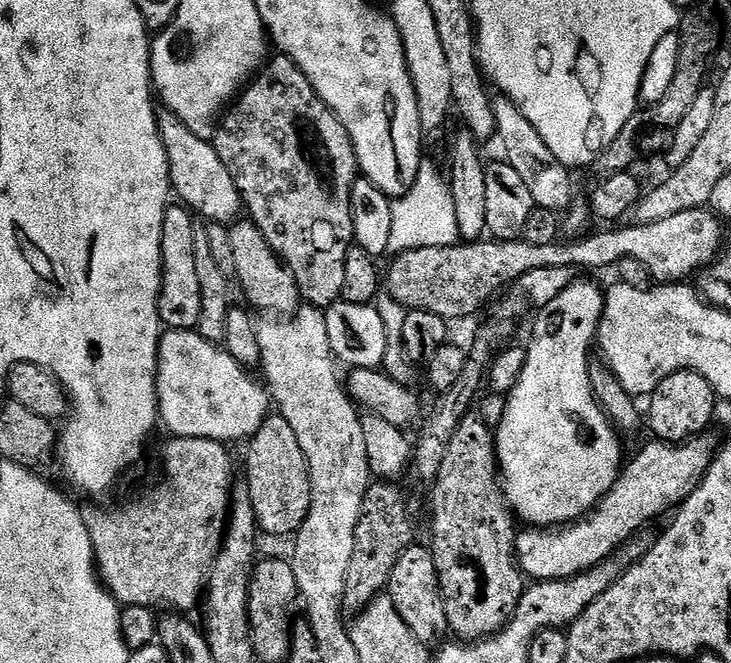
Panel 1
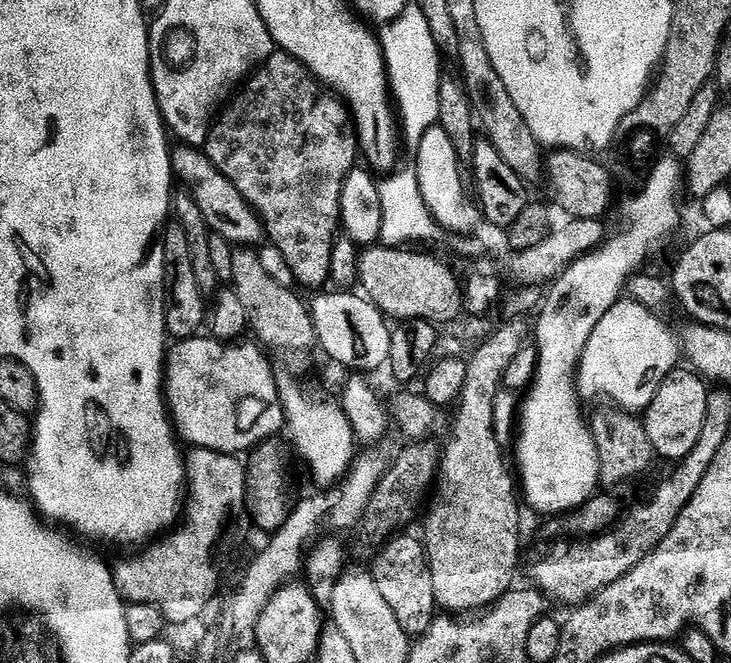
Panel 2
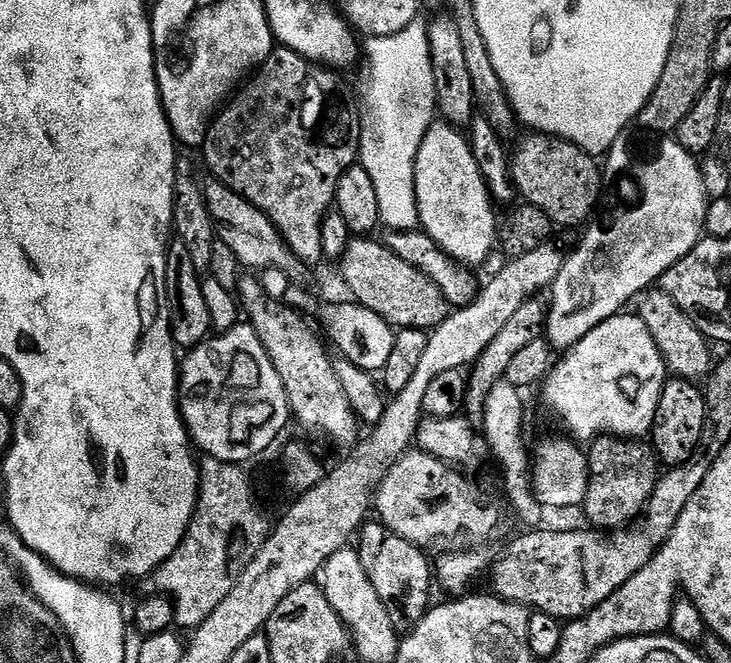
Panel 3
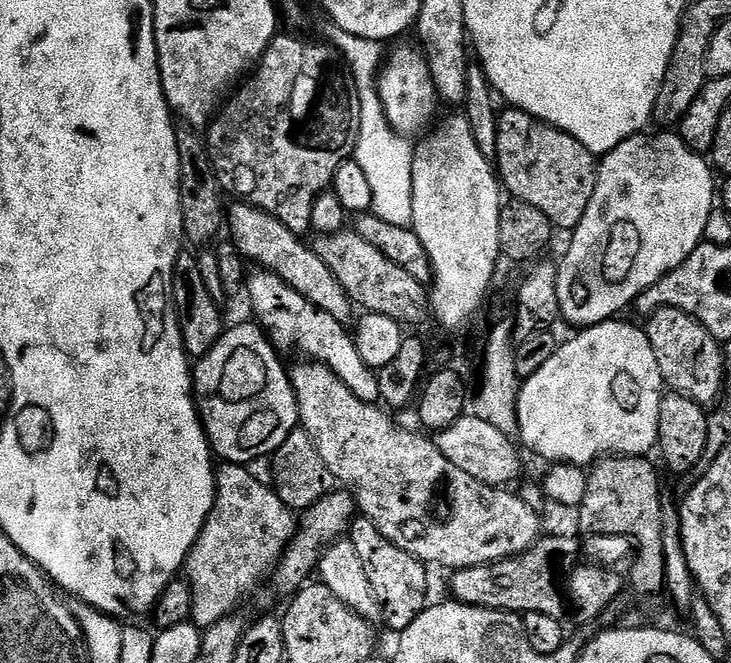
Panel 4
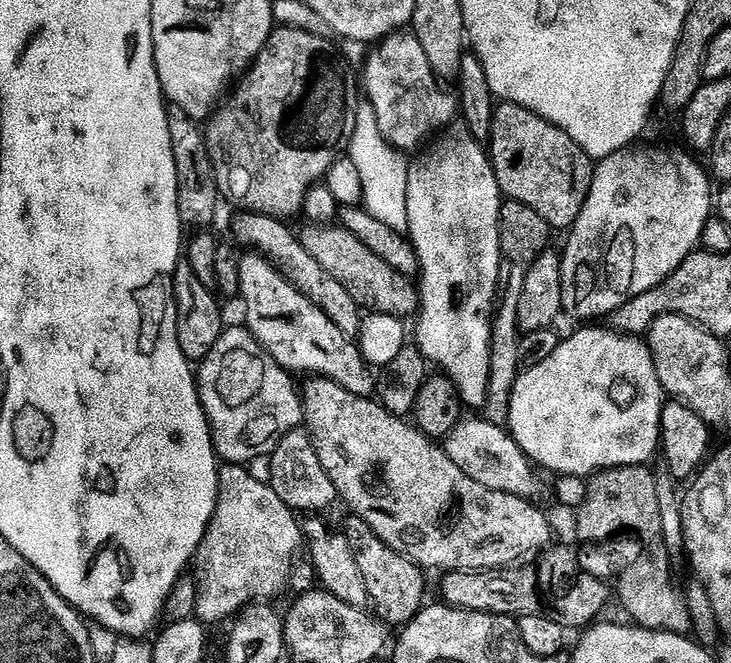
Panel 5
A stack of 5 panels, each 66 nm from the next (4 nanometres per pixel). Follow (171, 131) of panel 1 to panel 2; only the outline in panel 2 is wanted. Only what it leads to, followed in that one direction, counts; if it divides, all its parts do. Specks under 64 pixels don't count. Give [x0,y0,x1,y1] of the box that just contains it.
[171,146,265,246]

